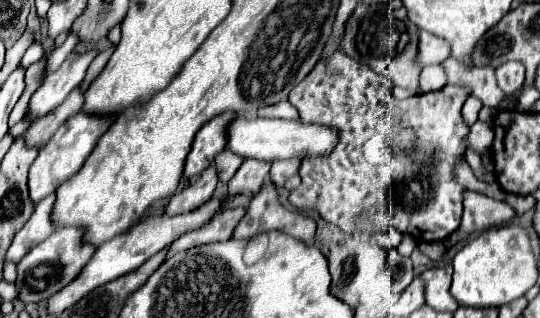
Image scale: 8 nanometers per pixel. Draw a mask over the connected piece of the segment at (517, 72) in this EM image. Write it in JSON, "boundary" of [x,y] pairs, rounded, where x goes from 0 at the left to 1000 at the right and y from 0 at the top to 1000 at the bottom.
{"boundary":[[[963,195],[930,201],[926,214],[919,214],[919,245],[922,245],[922,270],[937,296],[948,296],[970,264],[970,201]]]}

